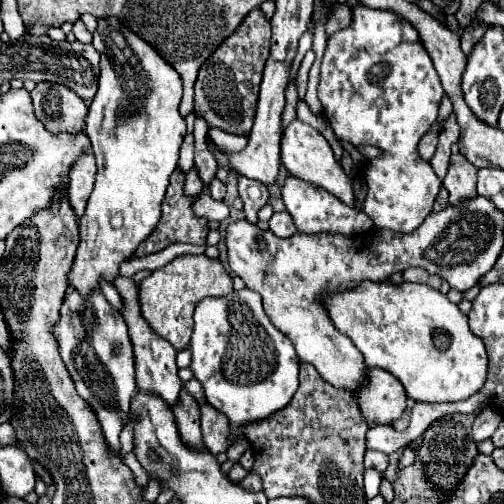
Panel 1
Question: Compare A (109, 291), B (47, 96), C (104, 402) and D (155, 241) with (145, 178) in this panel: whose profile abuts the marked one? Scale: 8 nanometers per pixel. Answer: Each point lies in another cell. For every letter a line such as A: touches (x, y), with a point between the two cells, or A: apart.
A: touches (105, 279)
B: touches (84, 121)
C: touches (82, 293)
D: touches (160, 212)

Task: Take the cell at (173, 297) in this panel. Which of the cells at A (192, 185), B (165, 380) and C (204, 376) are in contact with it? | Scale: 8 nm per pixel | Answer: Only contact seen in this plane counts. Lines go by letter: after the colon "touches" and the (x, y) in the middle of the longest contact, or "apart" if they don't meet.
A: apart
B: touches (149, 324)
C: touches (194, 311)

